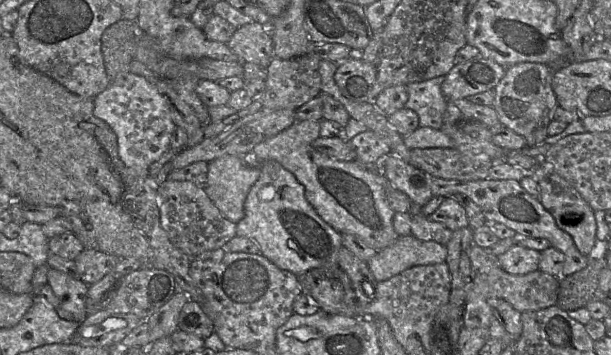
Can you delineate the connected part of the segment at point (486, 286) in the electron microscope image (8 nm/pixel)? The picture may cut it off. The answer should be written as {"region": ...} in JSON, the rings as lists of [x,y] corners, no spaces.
{"region":[[[499,266],[488,273],[475,273],[465,302],[464,327],[488,329],[493,317],[493,310],[488,304],[488,299],[503,299],[520,313],[538,311],[557,305],[558,290],[559,278],[539,269],[524,275],[515,275],[504,271]]]}

